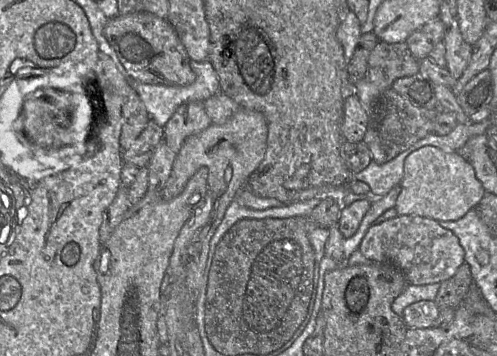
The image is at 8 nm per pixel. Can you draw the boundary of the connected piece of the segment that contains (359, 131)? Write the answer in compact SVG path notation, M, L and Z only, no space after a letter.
M357 94L344 100L341 133L343 140L362 142L368 129L369 116L364 110Z

